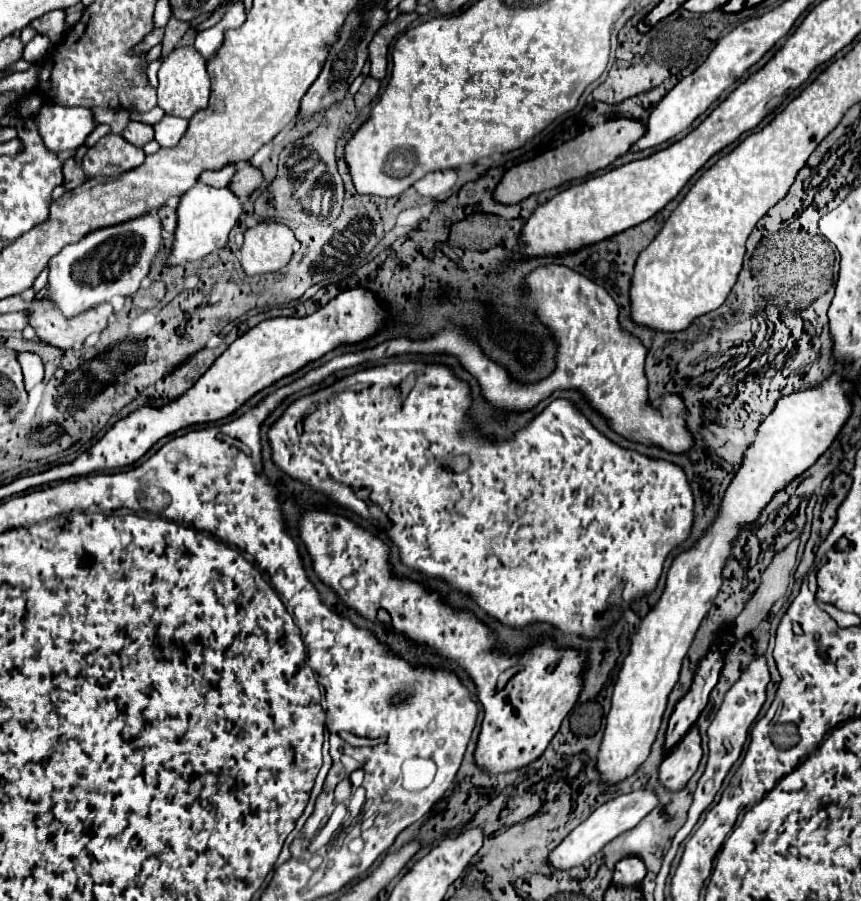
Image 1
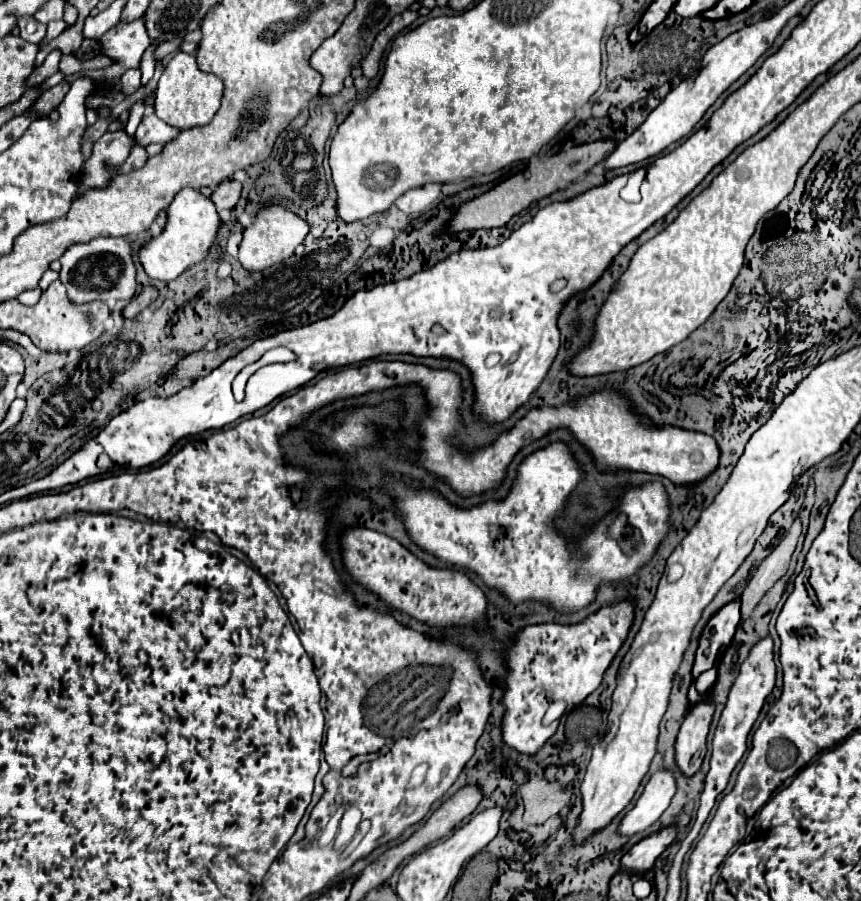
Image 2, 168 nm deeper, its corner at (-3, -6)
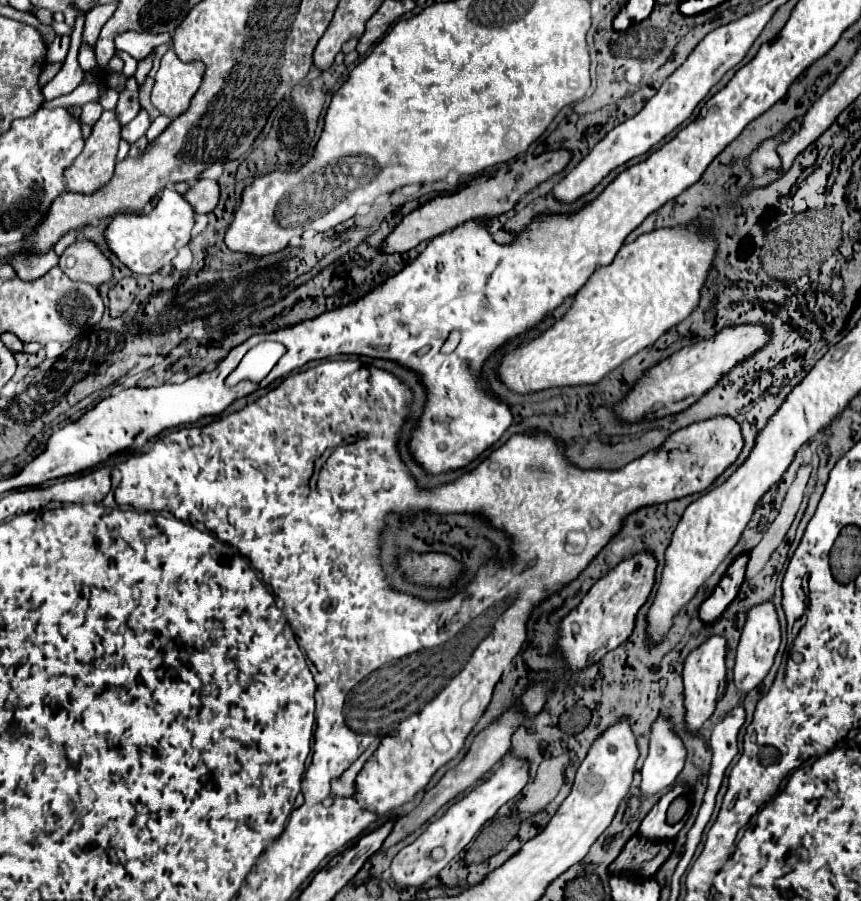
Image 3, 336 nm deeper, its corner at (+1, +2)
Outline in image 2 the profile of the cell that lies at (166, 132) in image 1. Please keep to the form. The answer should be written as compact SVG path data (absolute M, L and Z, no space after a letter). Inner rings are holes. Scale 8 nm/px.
M145 112L137 132L135 132L135 138L141 146L147 146L151 142L155 144L169 144L171 140L175 140L179 136L179 128L173 128L169 126L167 122L159 120L153 112Z

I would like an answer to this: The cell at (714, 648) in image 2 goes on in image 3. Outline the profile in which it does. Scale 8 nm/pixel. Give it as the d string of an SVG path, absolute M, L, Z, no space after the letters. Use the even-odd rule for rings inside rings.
M739 554L733 562L731 568L727 568L723 580L719 580L719 584L715 586L713 594L703 602L701 606L701 620L705 624L711 624L719 618L719 614L731 604L731 600L737 596L743 580L745 580L745 566L747 566L749 554Z

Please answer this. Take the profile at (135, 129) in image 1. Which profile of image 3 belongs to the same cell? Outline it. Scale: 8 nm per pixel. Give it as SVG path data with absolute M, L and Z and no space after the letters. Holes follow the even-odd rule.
M105 110L101 114L101 118L95 122L93 132L87 138L81 156L75 158L73 164L63 172L65 178L67 178L67 190L91 194L91 192L95 192L95 188L101 188L103 184L107 184L107 180L113 176L113 168L115 168L117 146L119 146L119 140L121 140L119 132L121 132L121 124L117 120L115 110Z

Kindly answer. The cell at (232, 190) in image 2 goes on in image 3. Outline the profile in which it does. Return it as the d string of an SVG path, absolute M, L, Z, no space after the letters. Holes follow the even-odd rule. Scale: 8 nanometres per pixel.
M199 180L183 194L183 198L197 214L207 214L213 212L219 202L219 186L215 180Z

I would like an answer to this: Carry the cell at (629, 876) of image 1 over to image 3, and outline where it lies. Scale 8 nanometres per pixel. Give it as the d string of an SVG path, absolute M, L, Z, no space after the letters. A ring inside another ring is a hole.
M677 784L677 786L673 786L667 794L663 794L661 800L659 800L659 802L649 810L649 814L643 818L641 828L639 828L639 834L641 834L641 836L647 836L649 840L669 840L669 838L675 838L677 832L683 828L685 820L681 820L681 822L677 822L677 824L667 824L665 814L667 814L669 804L671 804L677 796L681 796L685 790L687 790L685 784Z

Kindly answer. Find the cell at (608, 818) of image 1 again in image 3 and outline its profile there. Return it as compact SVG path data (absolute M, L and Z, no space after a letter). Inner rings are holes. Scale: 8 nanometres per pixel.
M659 716L651 726L649 736L649 756L641 768L641 790L645 796L657 794L671 786L683 764L687 760L687 748L673 730L673 724L667 716Z

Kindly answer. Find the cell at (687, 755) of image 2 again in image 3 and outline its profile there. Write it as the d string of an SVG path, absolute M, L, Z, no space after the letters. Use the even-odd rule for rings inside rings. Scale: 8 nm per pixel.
M711 634L703 644L693 648L683 664L683 682L685 682L685 708L687 708L687 728L695 732L703 726L705 720L711 718L719 698L723 696L721 682L727 682L727 668L725 668L725 654L727 654L727 640L725 636Z

